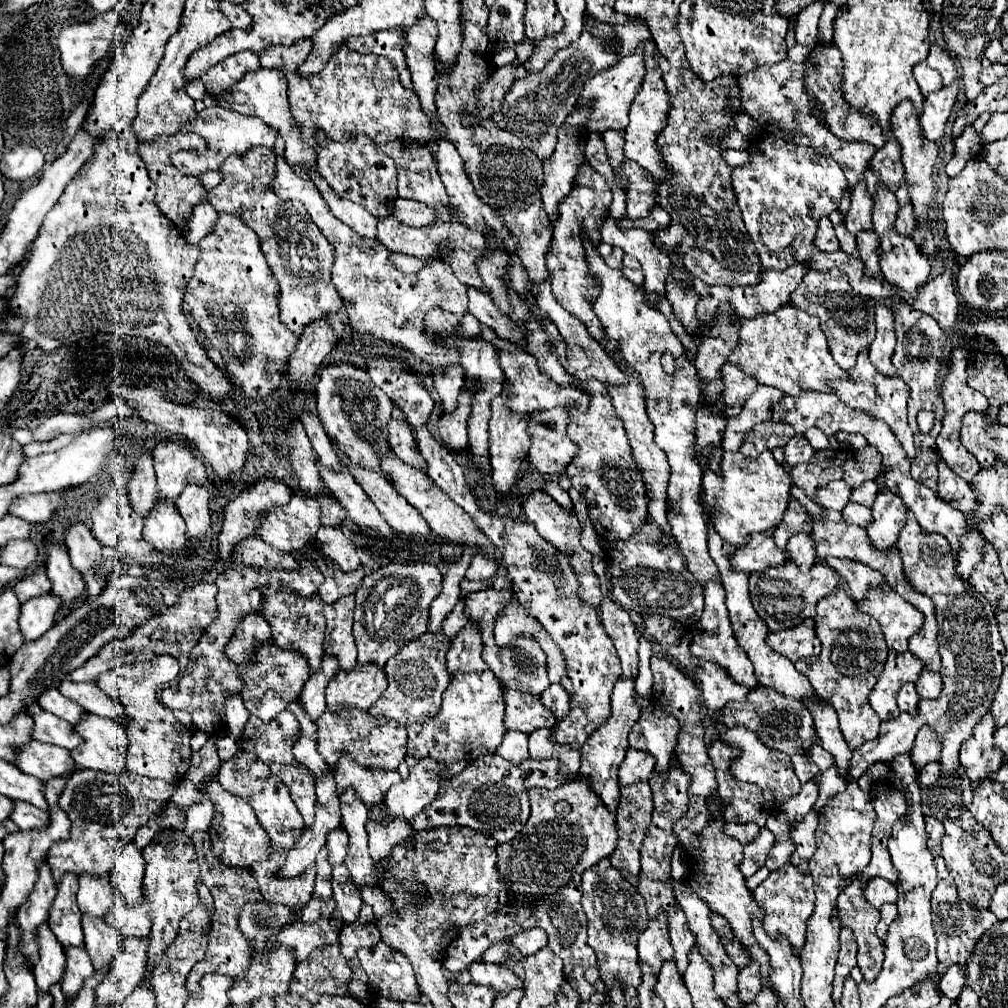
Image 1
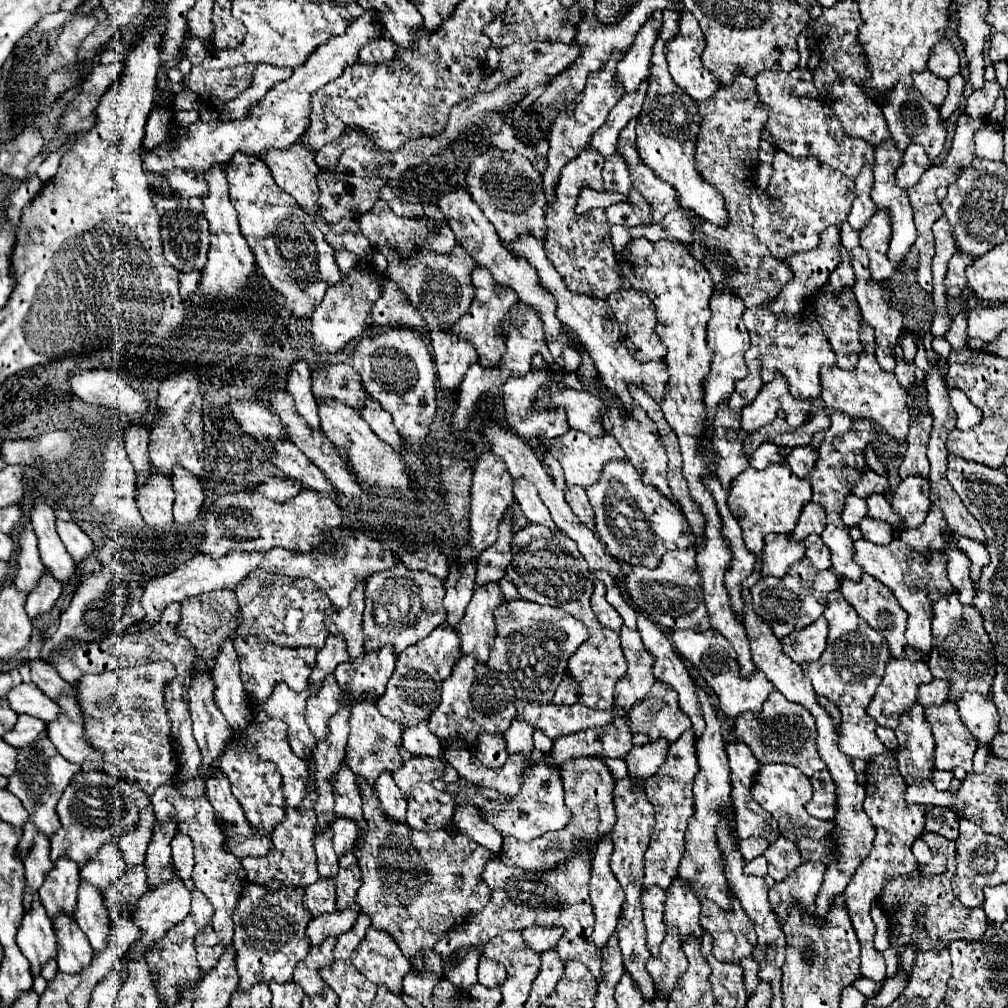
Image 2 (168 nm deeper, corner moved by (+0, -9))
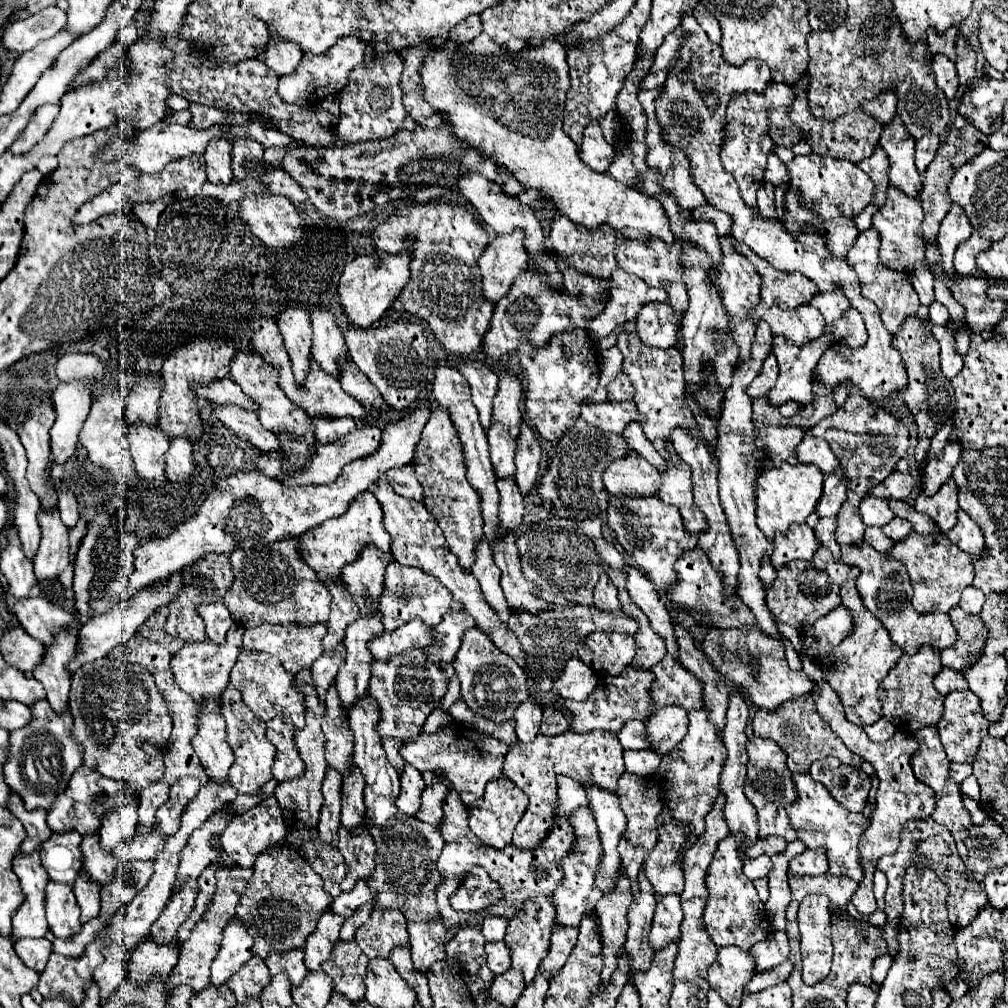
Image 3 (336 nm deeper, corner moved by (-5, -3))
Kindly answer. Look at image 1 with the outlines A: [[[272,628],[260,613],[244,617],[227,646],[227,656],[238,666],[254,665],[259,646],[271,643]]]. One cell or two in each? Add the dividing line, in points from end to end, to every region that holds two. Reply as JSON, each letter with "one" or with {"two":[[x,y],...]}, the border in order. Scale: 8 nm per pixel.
{"A":"one"}

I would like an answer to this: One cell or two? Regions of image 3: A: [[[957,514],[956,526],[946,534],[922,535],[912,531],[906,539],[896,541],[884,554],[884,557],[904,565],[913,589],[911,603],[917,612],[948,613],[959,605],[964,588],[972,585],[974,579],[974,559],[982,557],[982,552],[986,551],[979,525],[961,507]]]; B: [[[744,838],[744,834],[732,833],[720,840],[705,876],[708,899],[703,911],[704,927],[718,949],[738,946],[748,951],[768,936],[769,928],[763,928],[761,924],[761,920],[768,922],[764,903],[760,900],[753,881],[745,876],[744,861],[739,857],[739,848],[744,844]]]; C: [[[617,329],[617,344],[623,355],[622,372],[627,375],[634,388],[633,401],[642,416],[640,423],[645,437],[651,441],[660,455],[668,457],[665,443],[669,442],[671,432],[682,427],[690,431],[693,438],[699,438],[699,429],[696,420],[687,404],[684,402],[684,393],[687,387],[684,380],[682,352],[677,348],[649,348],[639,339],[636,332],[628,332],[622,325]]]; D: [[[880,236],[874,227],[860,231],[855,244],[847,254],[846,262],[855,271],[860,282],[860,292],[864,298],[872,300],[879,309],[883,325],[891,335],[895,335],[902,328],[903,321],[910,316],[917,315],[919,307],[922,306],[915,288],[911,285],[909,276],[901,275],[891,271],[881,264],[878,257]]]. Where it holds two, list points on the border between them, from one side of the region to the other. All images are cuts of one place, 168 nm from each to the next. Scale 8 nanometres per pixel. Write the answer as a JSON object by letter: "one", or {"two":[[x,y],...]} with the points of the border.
{"A":{"two":[[946,534],[961,550],[974,558]]},"B":"one","C":"one","D":"one"}

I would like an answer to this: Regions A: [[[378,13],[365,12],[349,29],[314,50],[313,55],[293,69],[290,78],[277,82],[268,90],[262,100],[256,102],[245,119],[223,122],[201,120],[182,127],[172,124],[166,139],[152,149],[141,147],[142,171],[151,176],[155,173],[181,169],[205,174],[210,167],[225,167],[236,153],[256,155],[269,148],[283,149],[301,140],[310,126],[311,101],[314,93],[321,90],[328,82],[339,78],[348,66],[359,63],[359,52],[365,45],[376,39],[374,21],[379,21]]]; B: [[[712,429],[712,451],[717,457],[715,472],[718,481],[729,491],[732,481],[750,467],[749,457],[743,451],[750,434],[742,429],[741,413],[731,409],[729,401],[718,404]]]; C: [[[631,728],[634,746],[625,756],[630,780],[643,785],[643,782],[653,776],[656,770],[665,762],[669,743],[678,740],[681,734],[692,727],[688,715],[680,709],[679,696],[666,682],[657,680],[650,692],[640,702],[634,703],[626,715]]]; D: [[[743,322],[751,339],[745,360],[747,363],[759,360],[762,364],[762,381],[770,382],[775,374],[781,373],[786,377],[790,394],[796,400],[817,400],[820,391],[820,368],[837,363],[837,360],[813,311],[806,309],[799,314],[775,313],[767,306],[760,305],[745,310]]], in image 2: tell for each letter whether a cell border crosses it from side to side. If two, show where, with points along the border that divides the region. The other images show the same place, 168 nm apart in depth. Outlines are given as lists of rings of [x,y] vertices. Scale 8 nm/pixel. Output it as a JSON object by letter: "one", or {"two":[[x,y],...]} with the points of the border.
{"A":"one","B":"one","C":{"two":[[669,742],[661,736],[641,745],[634,745]]},"D":"one"}

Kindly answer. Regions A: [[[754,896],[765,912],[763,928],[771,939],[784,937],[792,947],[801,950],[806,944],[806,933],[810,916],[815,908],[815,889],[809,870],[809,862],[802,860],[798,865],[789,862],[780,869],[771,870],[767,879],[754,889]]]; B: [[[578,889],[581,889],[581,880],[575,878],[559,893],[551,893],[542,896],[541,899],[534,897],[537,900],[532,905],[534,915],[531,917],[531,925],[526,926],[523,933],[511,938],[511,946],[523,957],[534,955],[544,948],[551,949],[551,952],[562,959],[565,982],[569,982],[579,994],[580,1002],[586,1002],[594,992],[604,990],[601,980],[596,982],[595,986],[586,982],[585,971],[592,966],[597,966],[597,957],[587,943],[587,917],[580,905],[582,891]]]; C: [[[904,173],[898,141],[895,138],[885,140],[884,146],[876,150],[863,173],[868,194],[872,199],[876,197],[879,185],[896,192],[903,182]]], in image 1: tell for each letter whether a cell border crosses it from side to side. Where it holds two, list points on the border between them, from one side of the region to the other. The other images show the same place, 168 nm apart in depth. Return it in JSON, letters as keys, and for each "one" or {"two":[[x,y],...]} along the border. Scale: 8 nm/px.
{"A":"one","B":{"two":[[531,925],[538,926],[546,933],[547,947]]},"C":"one"}

